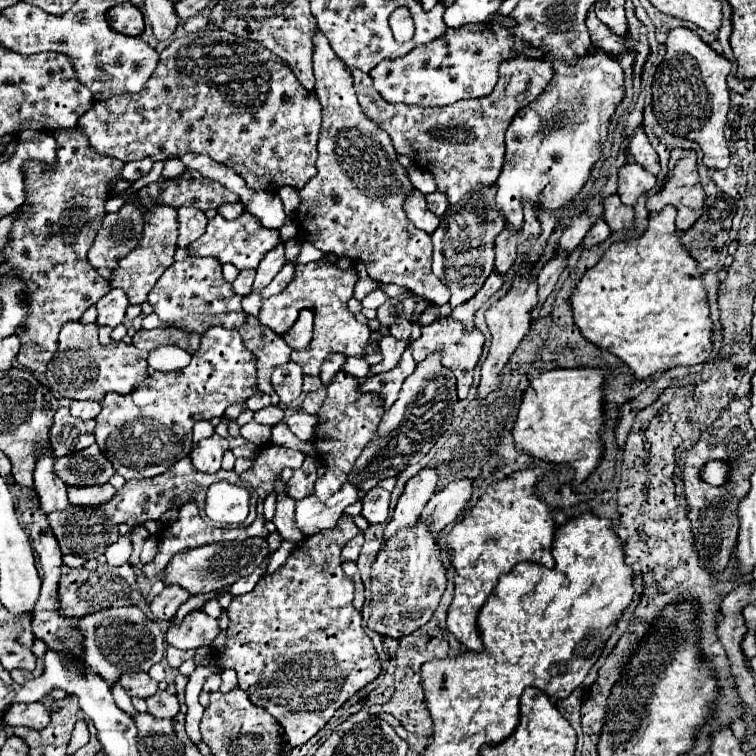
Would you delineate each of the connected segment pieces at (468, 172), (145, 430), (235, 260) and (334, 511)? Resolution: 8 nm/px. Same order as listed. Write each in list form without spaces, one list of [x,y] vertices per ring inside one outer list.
[[[513,56],[499,66],[499,82],[489,96],[459,100],[439,108],[389,104],[373,88],[369,74],[351,70],[351,76],[363,112],[391,136],[397,154],[407,156],[413,164],[431,172],[437,182],[437,190],[447,194],[451,204],[457,204],[469,190],[479,184],[493,184],[499,178],[505,162],[505,130],[515,114],[533,102],[551,82],[553,64]]]
[[[213,326],[201,336],[201,346],[187,368],[177,372],[155,372],[137,386],[137,390],[143,390],[143,406],[135,404],[131,394],[121,396],[109,392],[95,418],[95,444],[125,480],[163,474],[177,458],[185,458],[191,452],[193,424],[197,420],[223,416],[227,406],[245,402],[249,396],[257,394],[255,364],[255,356],[243,346],[237,330]]]
[[[243,212],[239,218],[235,220],[225,220],[223,216],[215,216],[213,220],[207,222],[205,234],[201,238],[197,238],[197,242],[193,242],[191,246],[187,246],[191,256],[197,258],[205,258],[205,256],[213,256],[219,264],[233,264],[239,270],[245,268],[257,268],[261,258],[273,250],[273,246],[277,246],[281,242],[279,238],[279,230],[271,230],[265,228],[253,214]]]
[[[349,482],[325,502],[319,502],[313,494],[309,494],[307,498],[297,502],[295,522],[305,536],[313,536],[319,530],[333,528],[343,510],[353,502],[357,502],[357,490]]]

